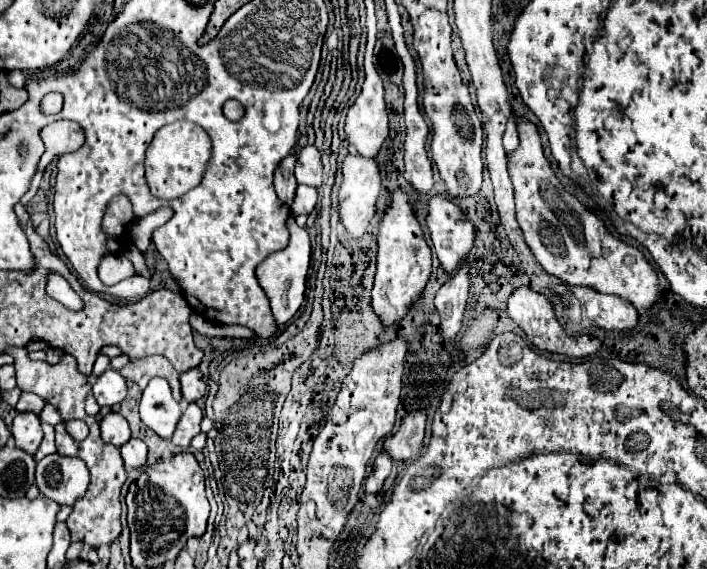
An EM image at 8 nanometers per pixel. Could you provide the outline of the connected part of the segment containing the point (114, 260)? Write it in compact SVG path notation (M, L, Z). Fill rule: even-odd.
M105 254L97 266L97 276L103 284L117 284L135 273L133 264L123 254Z

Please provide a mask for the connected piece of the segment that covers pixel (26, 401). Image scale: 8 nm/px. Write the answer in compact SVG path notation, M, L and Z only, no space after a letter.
M23 392L21 398L19 398L19 402L17 402L17 410L19 410L19 412L31 410L31 412L39 414L43 406L45 406L45 400L41 400L41 398L35 396L35 394L27 394L27 392Z

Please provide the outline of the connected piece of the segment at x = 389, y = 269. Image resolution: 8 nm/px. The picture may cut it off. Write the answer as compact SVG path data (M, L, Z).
M393 190L391 202L379 220L377 228L377 272L373 284L373 310L385 326L395 326L407 312L407 308L419 300L427 280L431 276L431 248L423 238L423 230L415 218L409 194L405 190Z

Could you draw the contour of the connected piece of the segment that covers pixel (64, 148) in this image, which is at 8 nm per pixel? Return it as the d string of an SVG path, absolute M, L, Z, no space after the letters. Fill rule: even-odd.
M57 120L57 122L51 122L47 124L43 130L41 130L41 140L45 142L45 154L47 152L53 152L57 158L59 154L65 154L65 152L73 152L77 150L81 144L83 144L83 130L81 128L73 128L71 120Z

